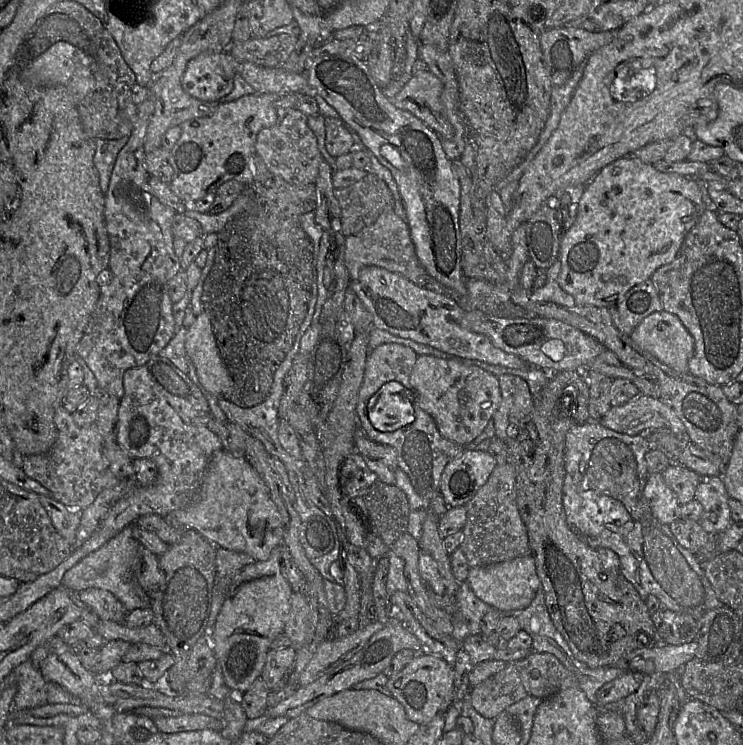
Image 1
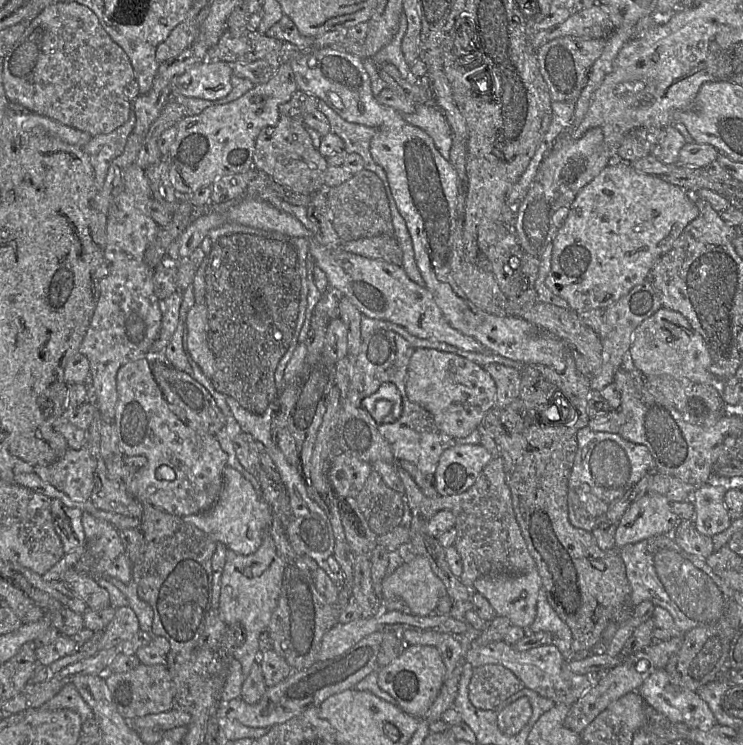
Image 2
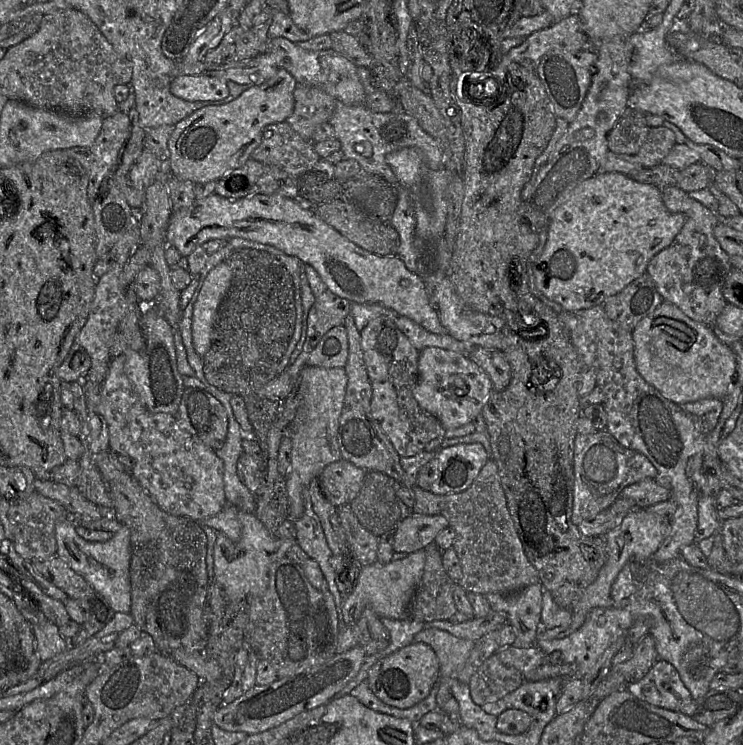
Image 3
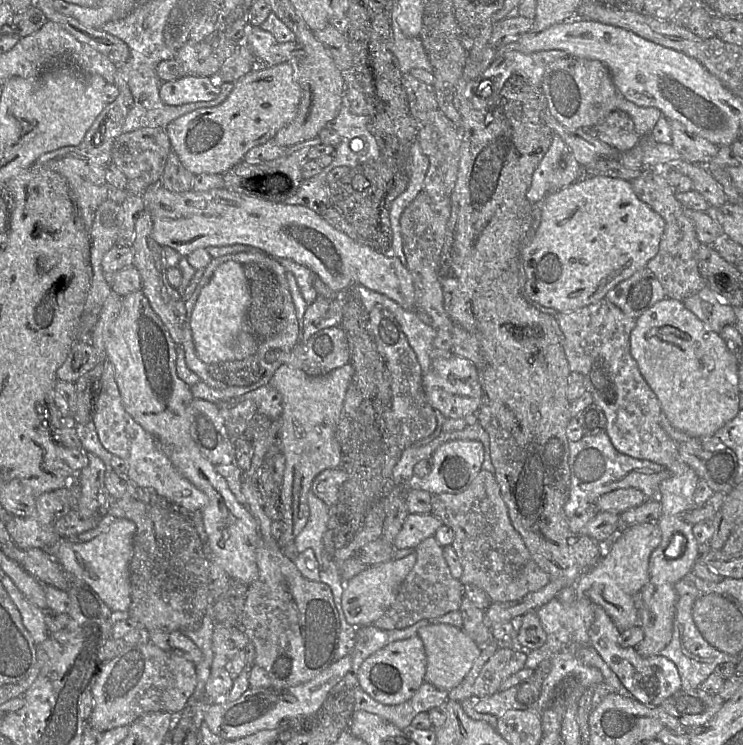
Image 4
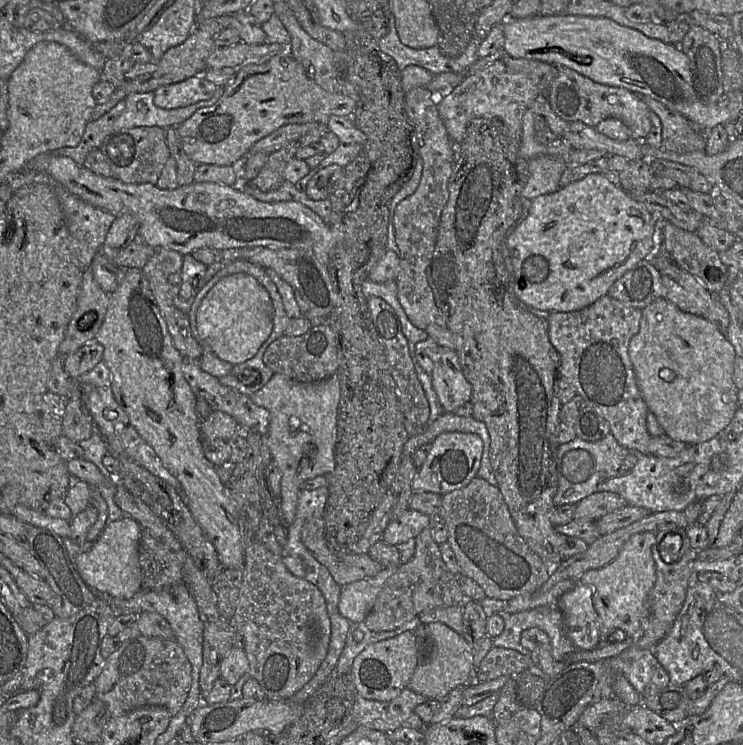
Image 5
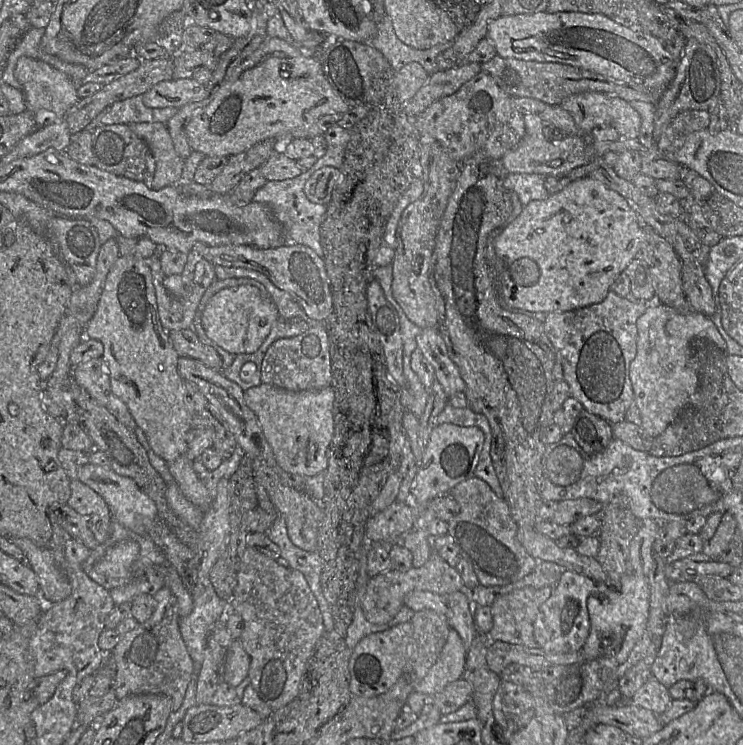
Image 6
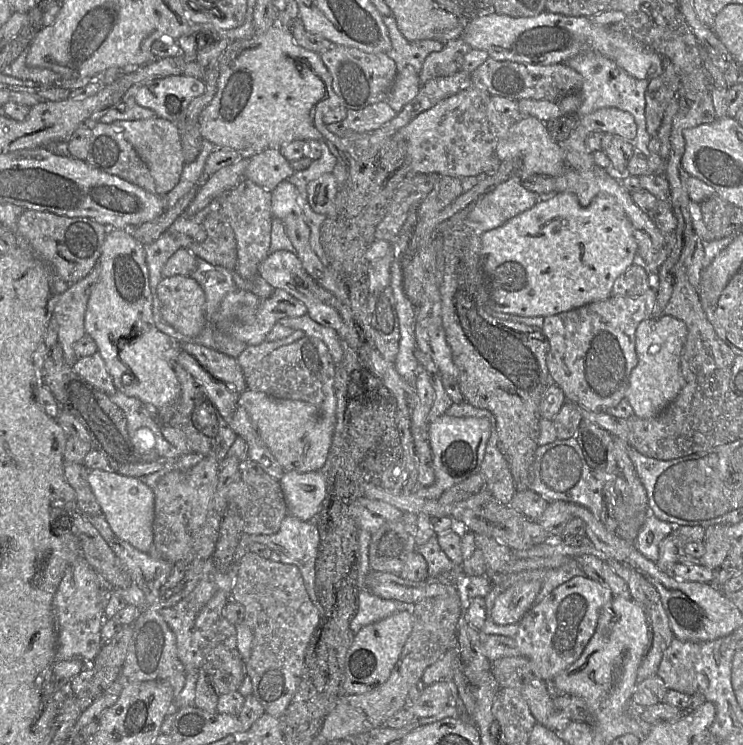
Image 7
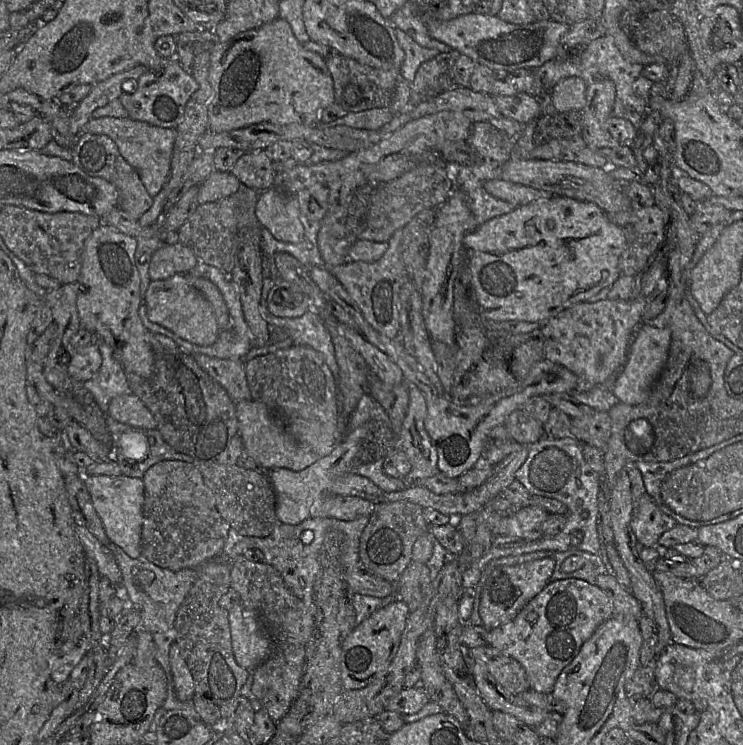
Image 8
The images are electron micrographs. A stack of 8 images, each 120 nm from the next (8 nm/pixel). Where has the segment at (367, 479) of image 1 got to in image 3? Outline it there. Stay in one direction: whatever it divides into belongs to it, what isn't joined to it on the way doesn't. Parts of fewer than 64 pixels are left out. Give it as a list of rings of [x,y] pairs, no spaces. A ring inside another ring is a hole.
[[[340,459],[327,465],[319,476],[325,498],[335,507],[350,504],[359,494],[367,471]]]

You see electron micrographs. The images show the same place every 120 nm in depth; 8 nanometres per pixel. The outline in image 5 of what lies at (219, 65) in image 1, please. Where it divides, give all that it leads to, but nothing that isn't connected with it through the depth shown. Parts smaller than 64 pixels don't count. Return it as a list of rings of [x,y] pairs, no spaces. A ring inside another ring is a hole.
[[[202,75],[192,76],[182,82],[165,85],[154,91],[154,103],[164,109],[186,107],[211,99],[217,86]]]

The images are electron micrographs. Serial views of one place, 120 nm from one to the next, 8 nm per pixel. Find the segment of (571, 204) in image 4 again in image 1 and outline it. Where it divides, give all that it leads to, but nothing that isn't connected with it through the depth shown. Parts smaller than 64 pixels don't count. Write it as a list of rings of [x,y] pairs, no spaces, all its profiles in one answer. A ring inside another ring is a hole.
[[[622,157],[603,167],[587,184],[575,222],[563,231],[558,277],[561,288],[574,297],[576,305],[610,308],[631,288],[675,259],[686,234],[706,210],[703,188],[695,177],[660,172],[636,157]]]

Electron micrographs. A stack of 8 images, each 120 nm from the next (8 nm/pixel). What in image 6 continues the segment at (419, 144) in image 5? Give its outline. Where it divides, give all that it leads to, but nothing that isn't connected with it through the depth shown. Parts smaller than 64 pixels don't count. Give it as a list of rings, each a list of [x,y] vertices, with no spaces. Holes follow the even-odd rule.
[[[419,136],[419,164],[423,192],[416,201],[410,203],[403,210],[398,222],[396,230],[397,247],[394,249],[395,256],[392,262],[392,294],[408,319],[416,326],[421,329],[438,328],[438,312],[435,296],[429,281],[429,266],[440,221],[460,173],[460,164],[454,161],[447,151],[433,138],[422,138],[421,136]]]

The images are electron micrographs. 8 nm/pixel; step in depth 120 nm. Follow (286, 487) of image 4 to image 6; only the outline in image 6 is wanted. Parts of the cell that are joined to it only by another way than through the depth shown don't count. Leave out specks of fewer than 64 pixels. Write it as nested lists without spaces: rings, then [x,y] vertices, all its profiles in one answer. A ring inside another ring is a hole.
[[[260,384],[244,391],[244,401],[254,412],[280,467],[292,474],[315,476],[328,466],[327,451],[334,435],[332,386],[319,390],[289,391]]]

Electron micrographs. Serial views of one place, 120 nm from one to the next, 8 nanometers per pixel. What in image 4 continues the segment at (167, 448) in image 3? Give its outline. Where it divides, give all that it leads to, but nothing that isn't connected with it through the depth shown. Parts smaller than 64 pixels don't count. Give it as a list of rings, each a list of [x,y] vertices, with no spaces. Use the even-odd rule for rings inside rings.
[[[106,359],[102,374],[93,386],[92,423],[103,447],[127,462],[126,474],[137,487],[154,489],[158,495],[179,505],[188,514],[202,511],[207,506],[207,495],[178,472],[163,452],[158,440],[126,412],[114,378],[113,365]]]

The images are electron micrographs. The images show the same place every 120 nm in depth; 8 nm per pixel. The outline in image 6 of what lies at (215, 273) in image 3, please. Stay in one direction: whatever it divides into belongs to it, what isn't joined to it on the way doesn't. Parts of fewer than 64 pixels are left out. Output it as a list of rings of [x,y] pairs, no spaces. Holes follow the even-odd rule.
[[[241,285],[224,288],[214,294],[202,313],[202,326],[206,335],[225,351],[238,354],[251,354],[262,345],[279,312],[272,298],[263,298],[257,287]]]

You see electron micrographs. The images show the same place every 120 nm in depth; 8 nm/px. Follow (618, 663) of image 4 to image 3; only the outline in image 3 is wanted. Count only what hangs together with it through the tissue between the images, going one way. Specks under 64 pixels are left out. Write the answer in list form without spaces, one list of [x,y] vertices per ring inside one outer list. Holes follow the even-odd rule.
[[[659,658],[643,678],[629,683],[627,690],[642,701],[676,712],[693,699],[676,668]]]

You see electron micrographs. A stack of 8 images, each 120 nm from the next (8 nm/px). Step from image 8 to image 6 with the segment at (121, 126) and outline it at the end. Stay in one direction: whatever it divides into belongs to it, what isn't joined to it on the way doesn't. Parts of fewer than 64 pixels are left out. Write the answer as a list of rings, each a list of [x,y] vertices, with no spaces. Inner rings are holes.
[[[140,122],[128,124],[130,129],[150,148],[156,162],[153,189],[177,185],[181,181],[185,160],[176,152],[165,123]]]

